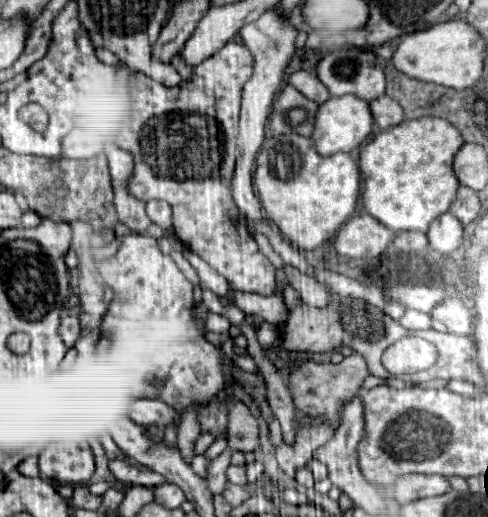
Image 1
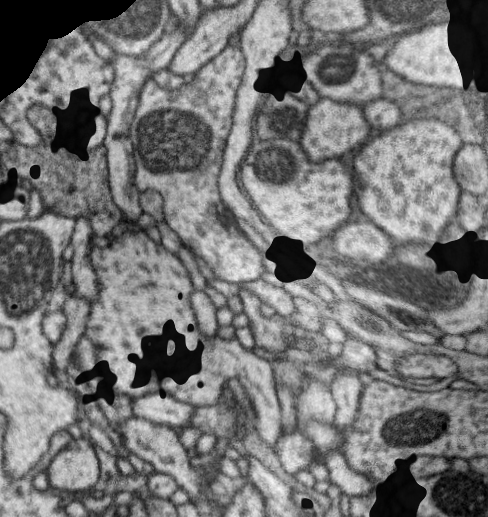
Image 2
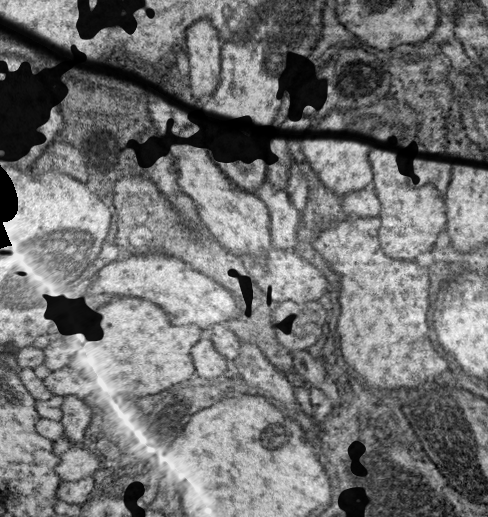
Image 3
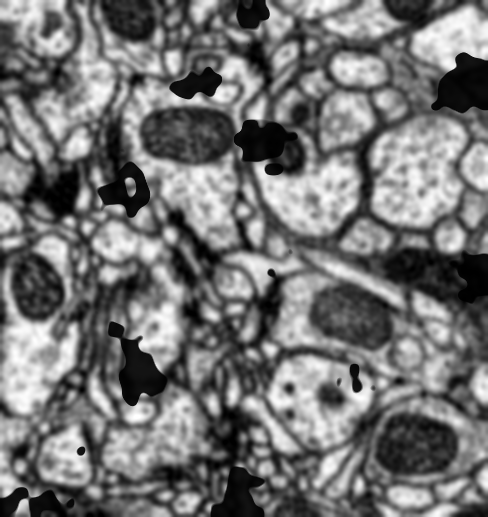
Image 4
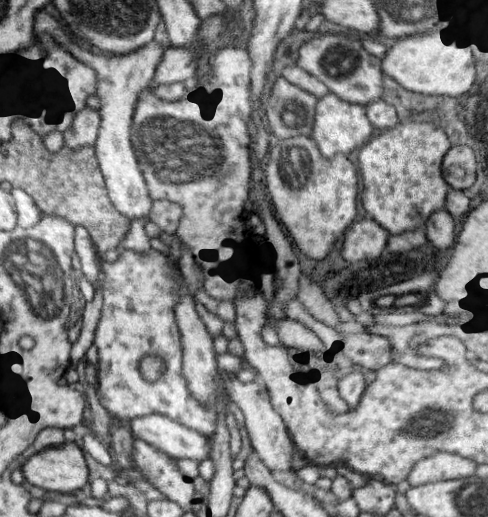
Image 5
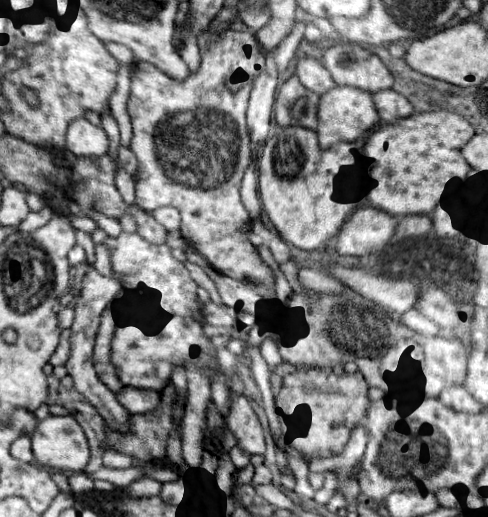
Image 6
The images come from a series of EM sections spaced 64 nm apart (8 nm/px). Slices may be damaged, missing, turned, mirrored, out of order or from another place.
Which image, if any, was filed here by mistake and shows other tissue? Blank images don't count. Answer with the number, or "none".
3

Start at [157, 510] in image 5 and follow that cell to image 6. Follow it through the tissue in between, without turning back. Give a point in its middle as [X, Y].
[175, 495]

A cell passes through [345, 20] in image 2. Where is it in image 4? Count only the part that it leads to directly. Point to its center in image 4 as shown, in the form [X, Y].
[311, 3]

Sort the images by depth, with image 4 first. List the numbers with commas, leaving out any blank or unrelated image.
4, 6, 1, 2, 5

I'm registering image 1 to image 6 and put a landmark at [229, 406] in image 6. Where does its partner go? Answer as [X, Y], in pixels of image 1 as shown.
[225, 406]

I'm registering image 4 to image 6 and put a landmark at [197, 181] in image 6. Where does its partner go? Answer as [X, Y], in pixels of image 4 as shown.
[180, 156]

